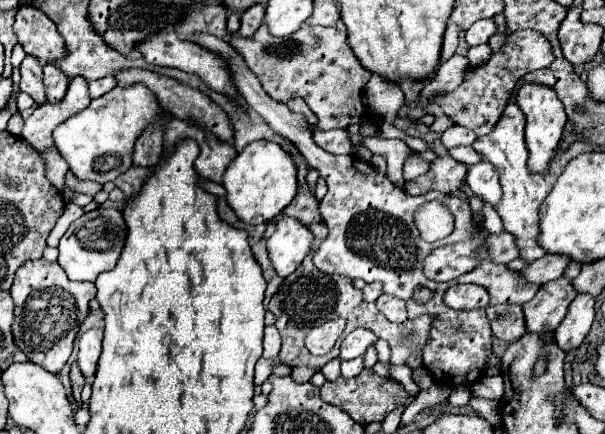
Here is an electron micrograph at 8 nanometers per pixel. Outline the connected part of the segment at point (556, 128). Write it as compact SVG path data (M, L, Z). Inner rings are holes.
M523 84L515 100L527 118L527 124L525 124L525 144L529 150L527 168L533 174L545 174L549 170L549 162L555 154L555 148L565 128L565 110L561 108L557 94L553 94L551 88L545 88L541 84Z

